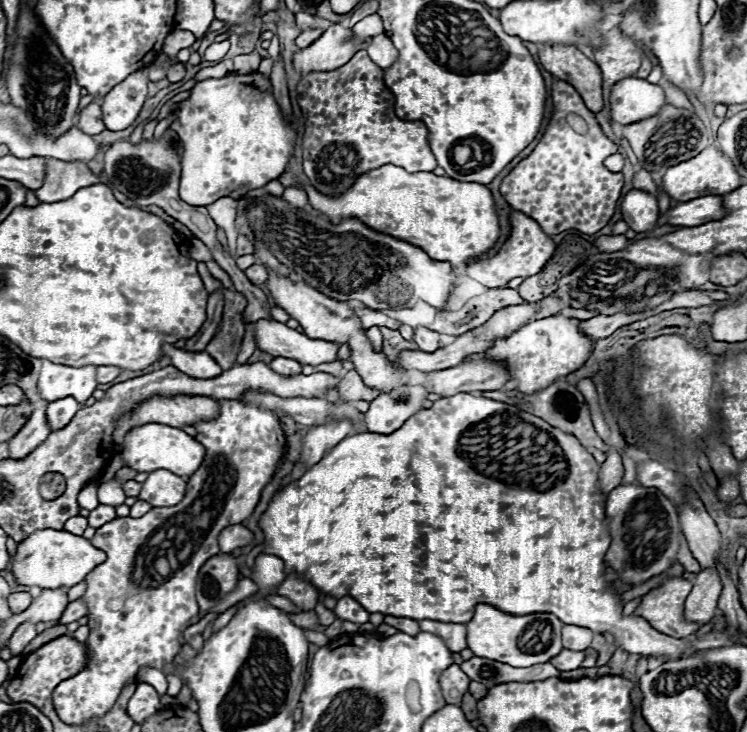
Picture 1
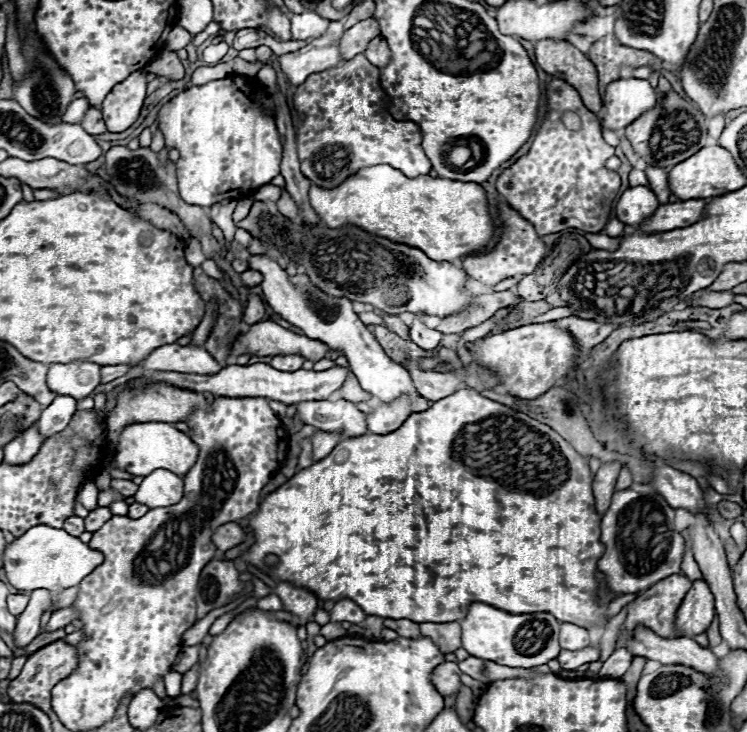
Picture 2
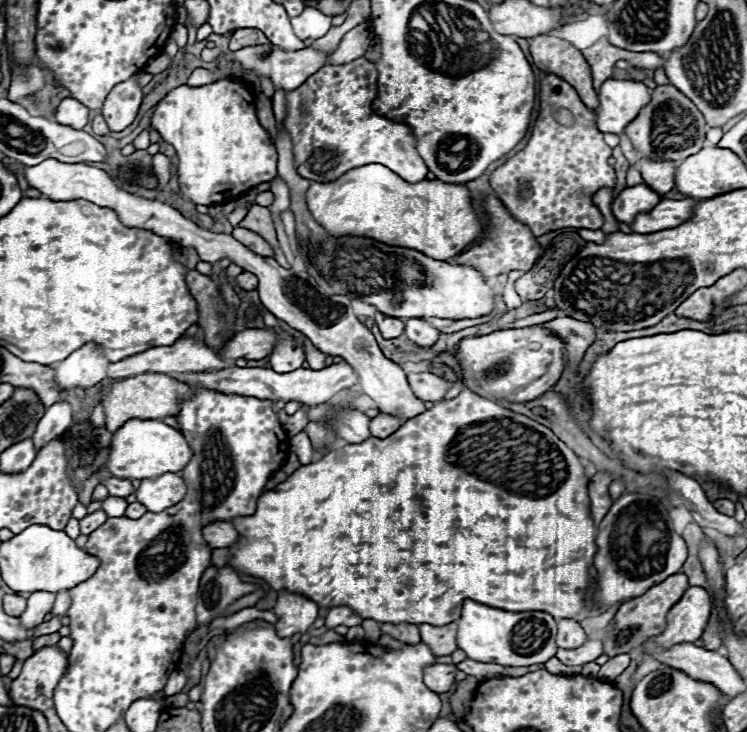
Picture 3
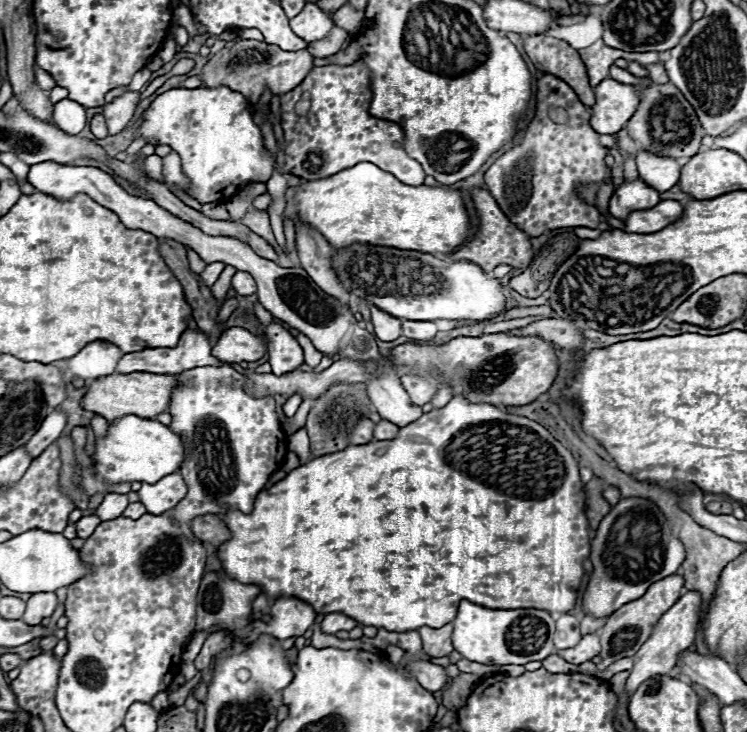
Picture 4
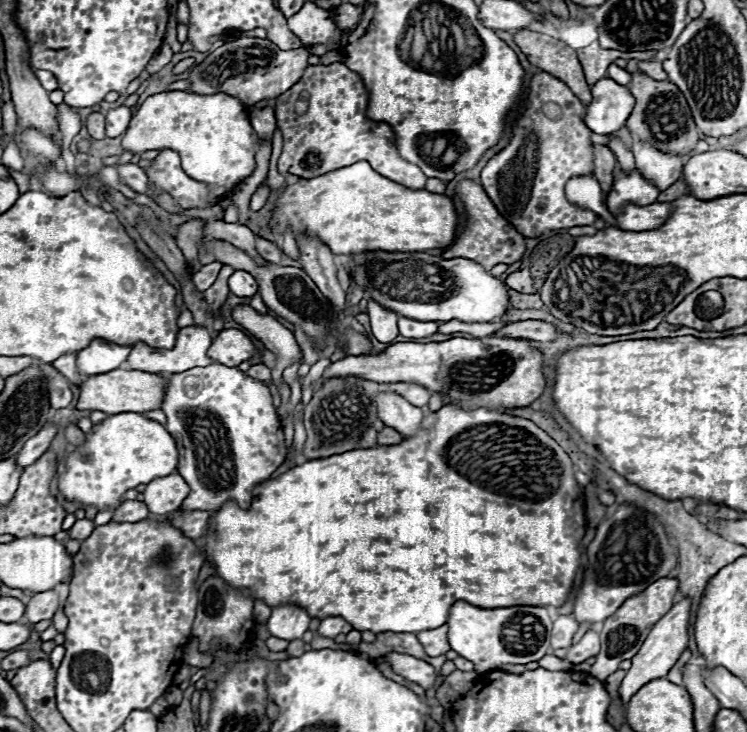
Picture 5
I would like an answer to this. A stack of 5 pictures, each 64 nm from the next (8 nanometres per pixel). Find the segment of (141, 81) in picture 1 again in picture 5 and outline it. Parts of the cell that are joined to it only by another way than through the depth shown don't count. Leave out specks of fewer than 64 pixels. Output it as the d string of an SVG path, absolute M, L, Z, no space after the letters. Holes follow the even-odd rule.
M116 106L106 110L106 136L108 138L120 136L128 128L130 118L132 118L132 112L128 106Z

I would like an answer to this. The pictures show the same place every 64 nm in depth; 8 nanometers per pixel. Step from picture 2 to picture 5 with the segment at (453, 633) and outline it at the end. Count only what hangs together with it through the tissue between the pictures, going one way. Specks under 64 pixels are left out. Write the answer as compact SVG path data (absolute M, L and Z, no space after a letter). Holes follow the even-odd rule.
M446 624L436 628L436 630L418 632L418 640L422 642L428 656L442 656L442 654L446 654L450 650L450 644L446 640L446 632L448 632Z

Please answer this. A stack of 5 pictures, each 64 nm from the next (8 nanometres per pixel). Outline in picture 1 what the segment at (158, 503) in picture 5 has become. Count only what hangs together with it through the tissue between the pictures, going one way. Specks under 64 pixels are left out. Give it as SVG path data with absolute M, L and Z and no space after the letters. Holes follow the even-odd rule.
M154 470L142 484L138 500L146 500L154 508L174 506L184 498L184 490L186 490L186 480L182 476L176 476L168 470Z

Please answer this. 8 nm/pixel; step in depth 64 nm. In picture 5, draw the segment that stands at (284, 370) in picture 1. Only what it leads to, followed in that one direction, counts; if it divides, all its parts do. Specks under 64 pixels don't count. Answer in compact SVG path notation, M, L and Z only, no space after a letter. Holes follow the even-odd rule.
M236 306L232 310L232 316L238 324L242 324L252 336L262 340L266 350L274 354L274 366L272 366L272 378L280 380L282 372L300 360L300 346L294 340L294 334L284 328L276 318L258 314L252 306Z

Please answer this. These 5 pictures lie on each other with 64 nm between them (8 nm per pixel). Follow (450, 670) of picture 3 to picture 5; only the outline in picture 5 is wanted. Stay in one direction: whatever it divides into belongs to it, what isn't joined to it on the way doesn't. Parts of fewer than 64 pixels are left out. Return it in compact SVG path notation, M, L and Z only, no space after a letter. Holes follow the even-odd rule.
M390 652L384 656L386 662L392 664L392 670L416 684L420 684L424 690L436 688L440 682L440 672L436 672L428 662L418 660L414 656L408 654L398 654L398 652Z

